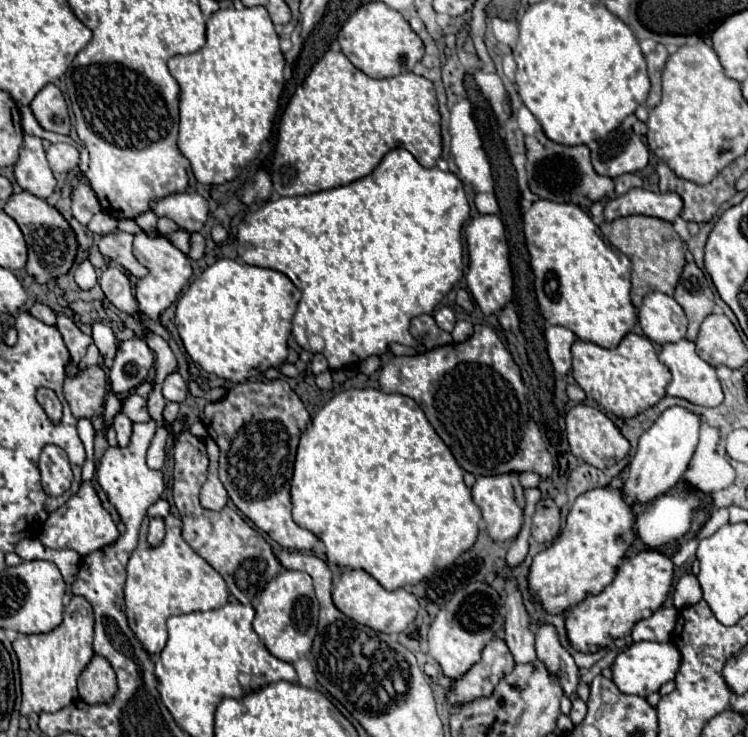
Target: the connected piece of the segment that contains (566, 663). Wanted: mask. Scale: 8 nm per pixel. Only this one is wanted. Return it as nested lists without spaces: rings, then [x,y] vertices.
[[[542,625],[536,633],[536,655],[538,659],[560,679],[560,687],[566,695],[572,695],[578,687],[580,675],[572,655],[560,645],[556,629],[552,625]]]

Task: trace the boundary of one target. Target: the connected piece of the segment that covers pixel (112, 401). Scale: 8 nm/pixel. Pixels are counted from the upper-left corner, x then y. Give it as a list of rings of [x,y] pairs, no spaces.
[[[110,393],[108,401],[106,401],[106,421],[104,421],[104,429],[110,427],[112,417],[114,417],[118,411],[120,411],[120,401],[118,401],[118,397],[116,397],[114,393]]]

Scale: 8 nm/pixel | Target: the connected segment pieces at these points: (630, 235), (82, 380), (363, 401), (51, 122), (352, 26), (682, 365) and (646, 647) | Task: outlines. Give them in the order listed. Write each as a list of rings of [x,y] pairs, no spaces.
[[[630,215],[620,217],[610,223],[600,225],[602,235],[618,247],[630,261],[632,261],[632,305],[638,309],[642,305],[642,299],[648,291],[660,291],[666,295],[674,293],[674,287],[678,283],[678,277],[684,269],[684,253],[682,253],[682,241],[678,239],[672,223],[656,219],[656,217],[644,217],[644,215]]]
[[[68,363],[68,377],[64,381],[64,397],[76,417],[94,417],[102,413],[106,393],[106,371],[96,365],[76,375],[76,367]]]
[[[346,389],[338,395],[334,395],[318,413],[316,417],[310,421],[310,425],[304,429],[302,437],[300,437],[300,445],[298,445],[298,453],[296,453],[296,461],[294,461],[294,475],[290,481],[290,495],[292,495],[292,517],[294,521],[312,531],[326,547],[326,557],[328,563],[332,565],[344,565],[344,567],[352,567],[352,569],[362,569],[366,573],[370,573],[384,589],[394,591],[400,589],[404,585],[416,585],[418,581],[422,581],[428,573],[432,573],[434,569],[442,569],[448,567],[454,559],[458,559],[464,551],[468,551],[474,543],[476,543],[476,535],[478,535],[478,521],[480,521],[480,509],[474,505],[472,495],[468,491],[468,487],[462,481],[462,467],[456,463],[456,459],[452,457],[450,449],[444,445],[444,441],[436,435],[436,431],[432,429],[432,425],[428,423],[424,411],[420,409],[420,405],[404,395],[386,395],[378,389]]]
[[[56,85],[44,87],[30,103],[30,109],[40,123],[42,129],[68,135],[70,133],[70,117],[64,103],[64,97]]]
[[[382,1],[362,5],[340,29],[338,43],[348,61],[372,79],[410,73],[424,55],[424,45],[408,25],[408,21],[398,11],[386,7]]]
[[[686,339],[676,341],[676,343],[666,343],[658,357],[672,373],[672,383],[666,387],[666,395],[680,397],[680,399],[686,399],[686,401],[690,401],[694,405],[702,405],[702,407],[718,407],[722,403],[724,393],[722,393],[718,377],[716,377],[716,369],[698,357],[694,343],[690,343]]]
[[[640,641],[640,643],[632,643],[626,651],[622,651],[616,657],[616,661],[612,665],[612,673],[614,673],[612,681],[616,683],[616,687],[622,693],[648,697],[650,693],[658,691],[664,683],[674,679],[678,667],[680,667],[680,651],[674,643],[670,643],[670,641],[666,641],[666,643]]]

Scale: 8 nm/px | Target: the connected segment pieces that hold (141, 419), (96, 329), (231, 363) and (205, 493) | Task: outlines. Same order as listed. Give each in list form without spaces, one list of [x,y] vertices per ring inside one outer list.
[[[132,395],[132,397],[124,403],[122,411],[124,411],[134,423],[148,423],[148,419],[150,419],[150,413],[148,413],[148,409],[146,409],[146,399],[140,397],[140,395]]]
[[[94,323],[92,325],[92,337],[94,337],[96,347],[100,349],[100,355],[104,357],[104,367],[112,369],[114,355],[116,355],[116,349],[118,349],[114,331],[106,323]]]
[[[220,259],[180,295],[176,303],[176,329],[196,365],[206,373],[242,383],[254,373],[276,367],[286,359],[290,321],[298,301],[300,291],[286,275]]]
[[[211,437],[205,440],[205,444],[209,457],[209,468],[206,483],[202,485],[202,491],[200,491],[200,505],[210,511],[220,511],[228,503],[228,493],[222,487],[218,475],[220,450]]]

